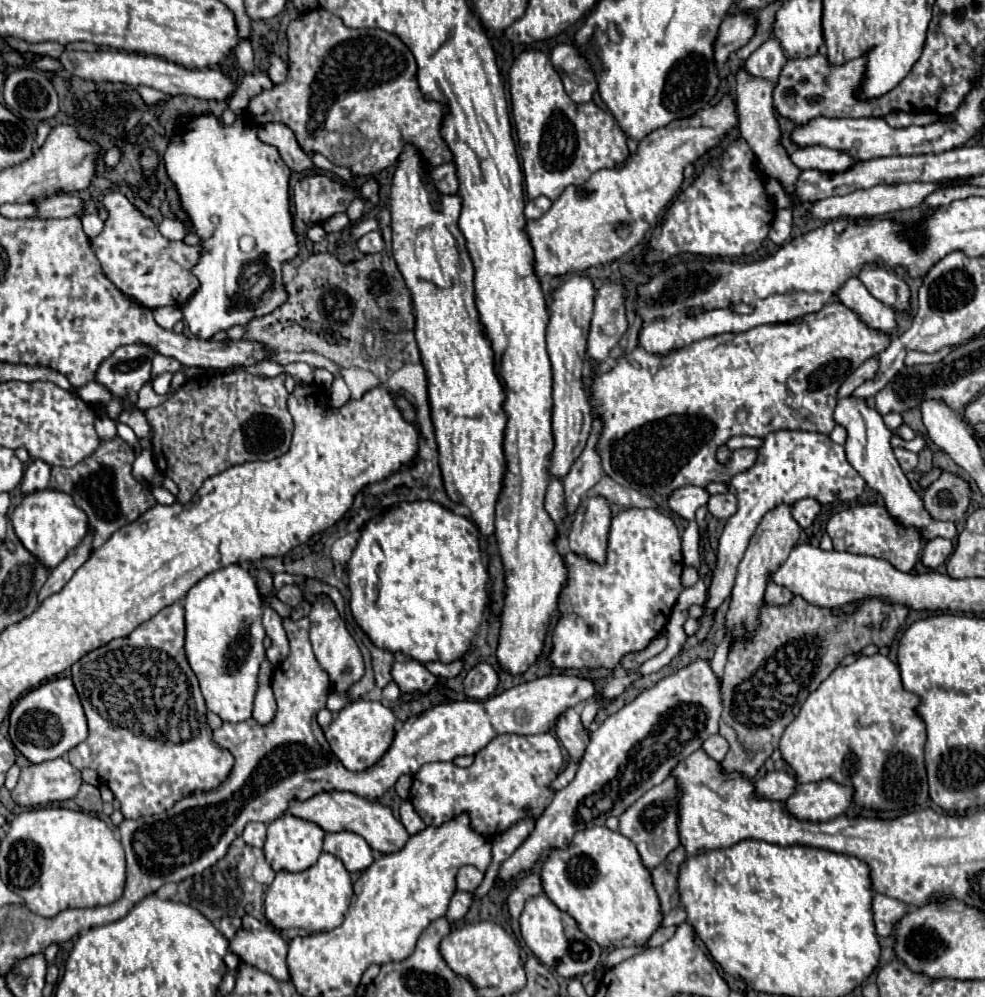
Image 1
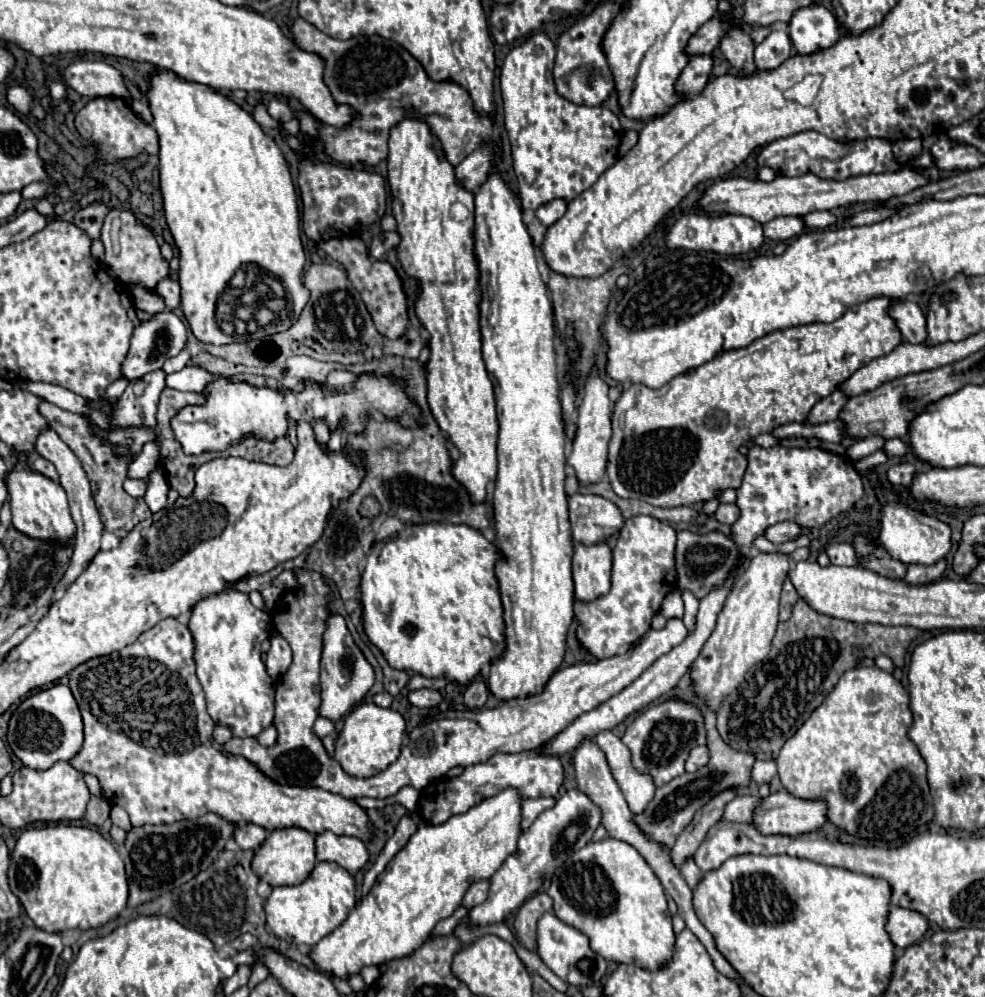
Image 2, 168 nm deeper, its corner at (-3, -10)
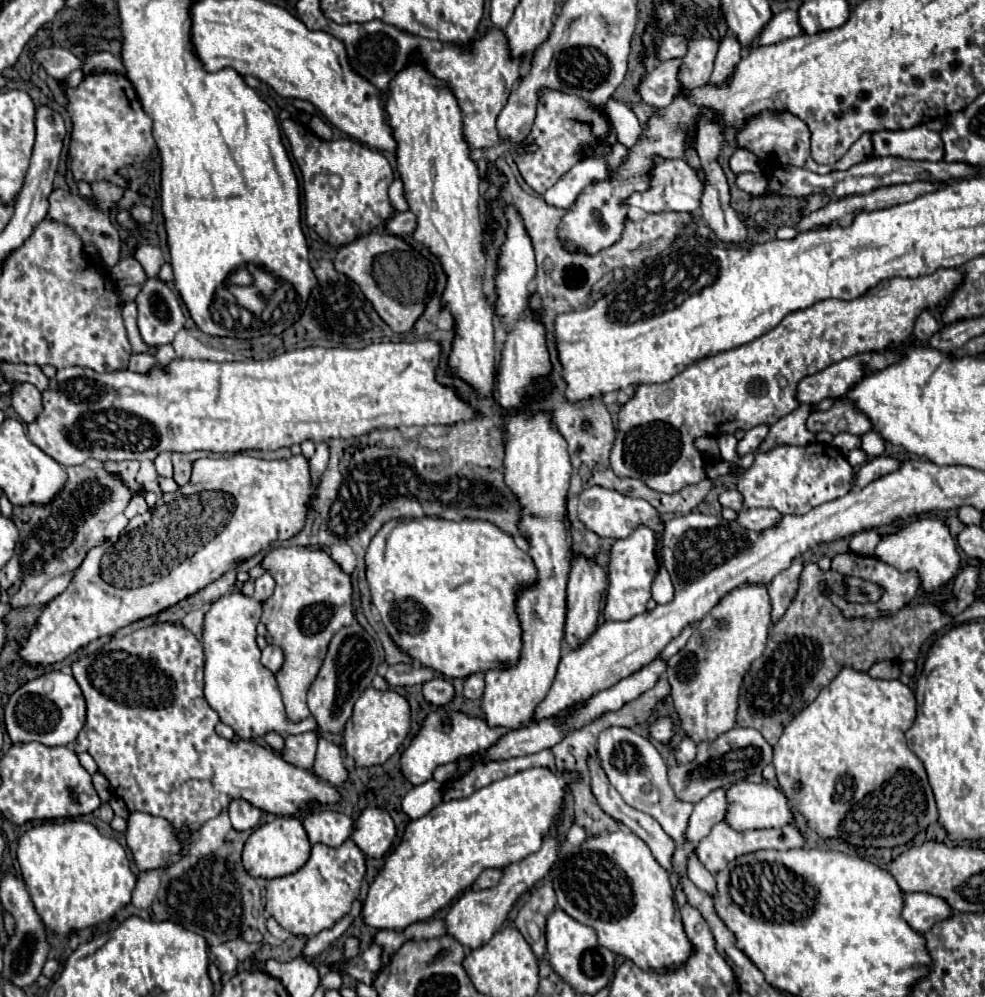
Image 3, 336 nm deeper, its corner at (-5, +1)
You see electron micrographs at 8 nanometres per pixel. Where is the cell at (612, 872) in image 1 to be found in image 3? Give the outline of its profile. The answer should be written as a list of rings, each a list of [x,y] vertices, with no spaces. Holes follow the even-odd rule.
[[[618,829],[600,837],[588,837],[582,845],[564,853],[562,863],[554,867],[554,891],[560,909],[564,909],[572,919],[590,925],[596,931],[600,945],[634,961],[644,971],[674,971],[684,965],[694,951],[674,903],[674,889],[668,871],[654,859],[648,845],[634,833]]]

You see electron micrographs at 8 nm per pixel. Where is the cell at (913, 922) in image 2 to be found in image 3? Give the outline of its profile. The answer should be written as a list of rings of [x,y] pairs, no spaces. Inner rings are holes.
[[[906,893],[904,901],[906,905],[902,917],[918,933],[926,933],[936,923],[942,923],[952,915],[952,907],[942,897],[930,893]]]

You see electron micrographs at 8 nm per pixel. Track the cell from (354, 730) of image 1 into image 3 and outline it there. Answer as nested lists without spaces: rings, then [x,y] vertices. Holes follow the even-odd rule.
[[[368,687],[354,705],[354,715],[344,729],[344,749],[358,767],[374,767],[386,763],[410,733],[410,705],[396,691],[378,691]]]

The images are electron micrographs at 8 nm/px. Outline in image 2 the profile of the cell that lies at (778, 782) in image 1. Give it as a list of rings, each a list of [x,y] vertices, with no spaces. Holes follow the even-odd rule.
[[[736,796],[722,816],[722,820],[734,820],[734,822],[750,822],[754,816],[754,810],[762,802],[762,796]]]

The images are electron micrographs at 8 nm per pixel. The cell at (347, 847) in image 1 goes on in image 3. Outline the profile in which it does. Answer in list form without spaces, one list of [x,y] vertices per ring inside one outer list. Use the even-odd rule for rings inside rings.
[[[316,809],[302,817],[302,825],[310,843],[324,843],[330,847],[340,847],[346,839],[352,837],[352,819],[340,811]]]

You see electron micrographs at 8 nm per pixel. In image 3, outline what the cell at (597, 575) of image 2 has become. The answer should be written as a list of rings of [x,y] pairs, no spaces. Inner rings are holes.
[[[574,557],[566,589],[566,627],[564,627],[564,641],[570,649],[576,649],[582,643],[586,643],[596,631],[604,589],[606,589],[606,573],[600,569],[600,565],[590,563],[586,557]]]

